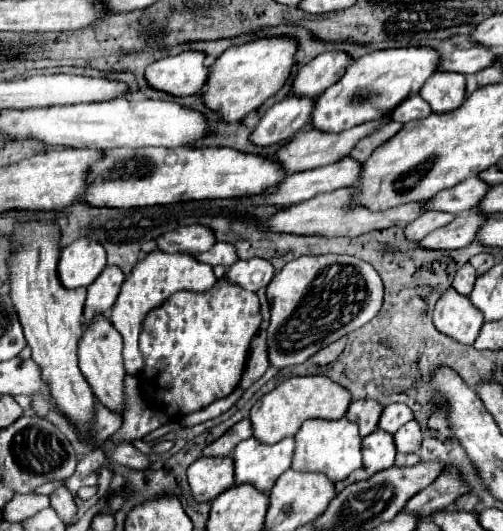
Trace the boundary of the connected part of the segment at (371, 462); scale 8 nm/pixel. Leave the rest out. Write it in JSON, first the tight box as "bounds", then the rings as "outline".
{"bounds":[337,431,395,491],"outline":[[[373,431],[371,435],[367,435],[363,439],[363,465],[361,469],[353,471],[347,479],[343,479],[341,483],[337,483],[337,491],[341,491],[343,487],[351,485],[351,483],[357,483],[357,481],[363,481],[363,479],[369,479],[373,477],[375,473],[383,471],[383,469],[389,469],[395,461],[395,441],[393,441],[393,435],[389,435],[387,431]]]}

